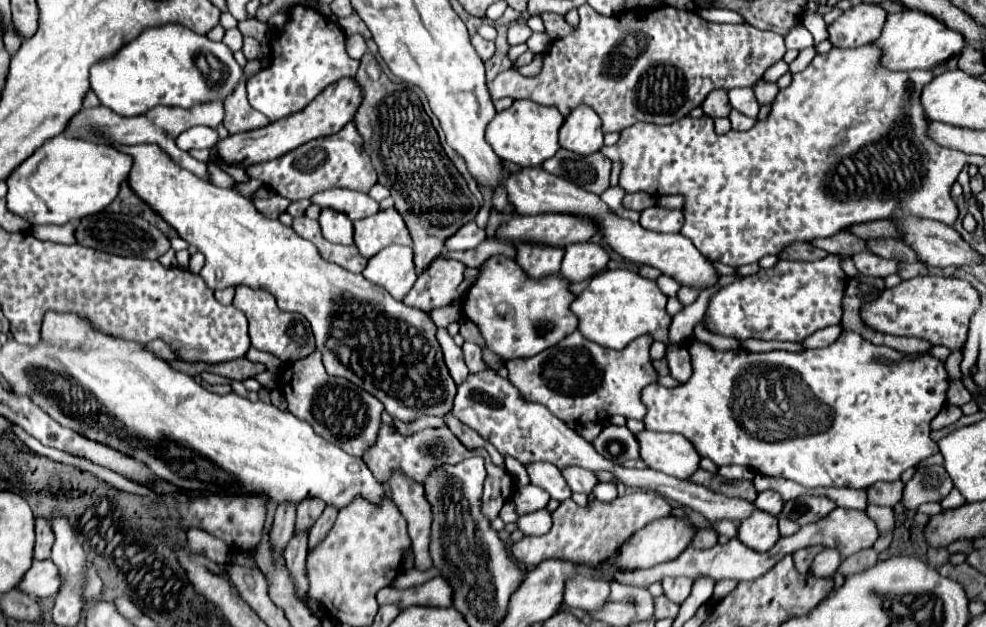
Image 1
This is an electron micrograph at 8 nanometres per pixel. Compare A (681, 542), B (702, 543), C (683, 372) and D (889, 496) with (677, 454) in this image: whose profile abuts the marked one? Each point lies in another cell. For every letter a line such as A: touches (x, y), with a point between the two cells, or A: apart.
A: apart
B: apart
C: apart
D: apart

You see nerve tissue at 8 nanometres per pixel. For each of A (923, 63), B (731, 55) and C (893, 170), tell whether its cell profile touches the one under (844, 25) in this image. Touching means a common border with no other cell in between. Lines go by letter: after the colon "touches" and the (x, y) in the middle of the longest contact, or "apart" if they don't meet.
A: touches (882, 28)
B: apart
C: touches (854, 47)

